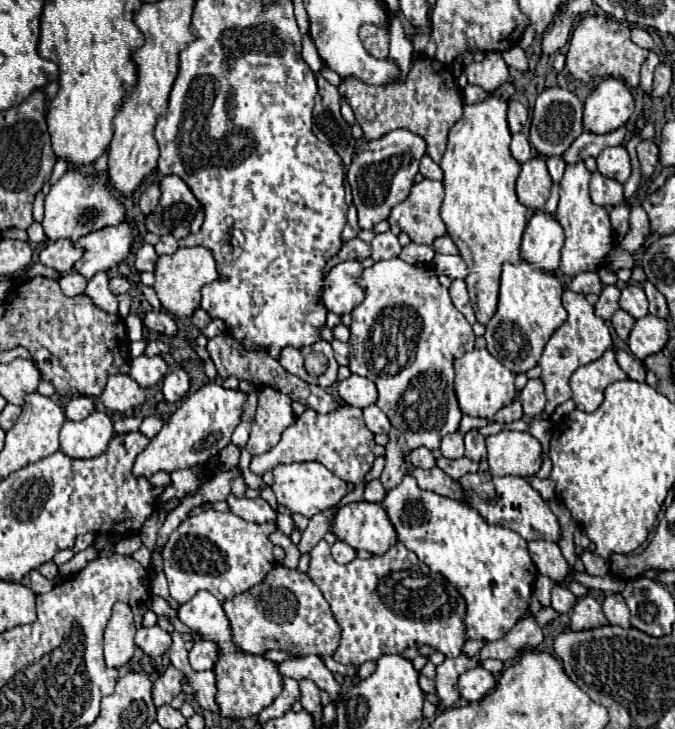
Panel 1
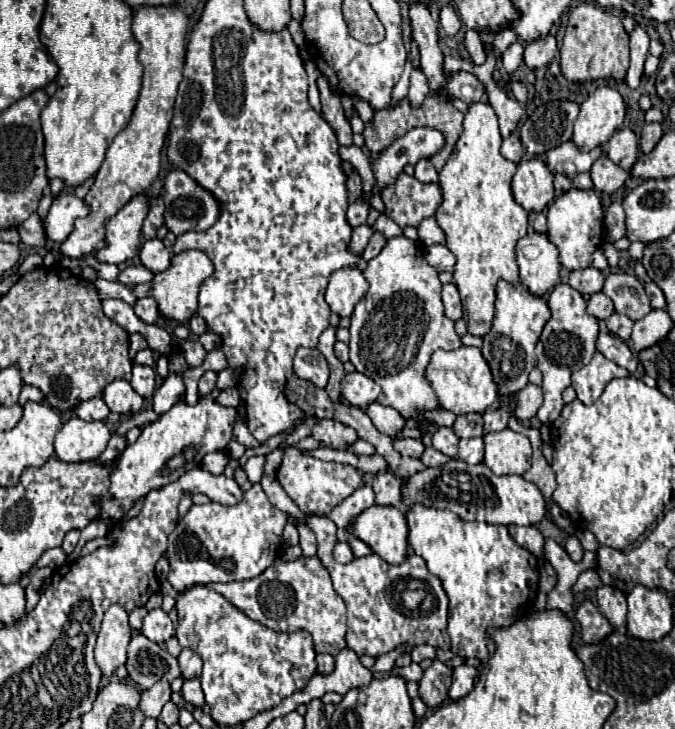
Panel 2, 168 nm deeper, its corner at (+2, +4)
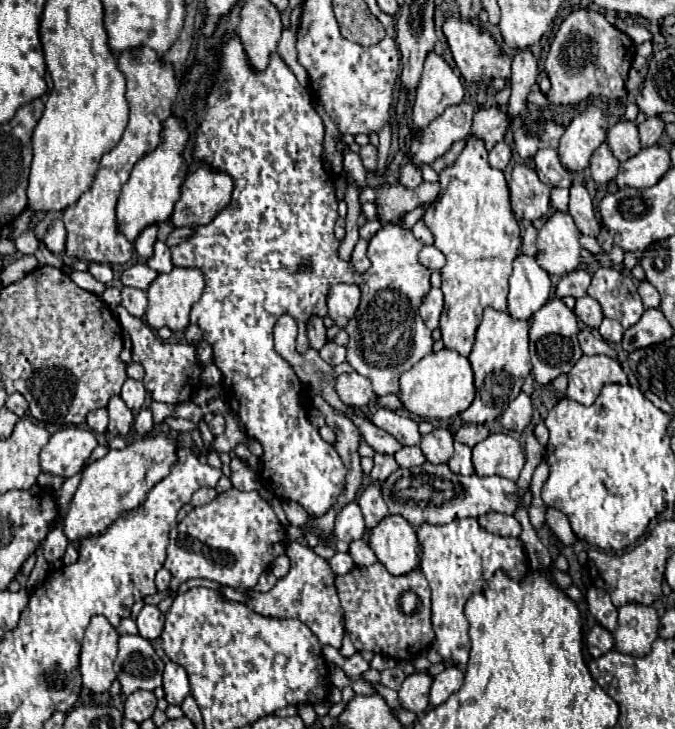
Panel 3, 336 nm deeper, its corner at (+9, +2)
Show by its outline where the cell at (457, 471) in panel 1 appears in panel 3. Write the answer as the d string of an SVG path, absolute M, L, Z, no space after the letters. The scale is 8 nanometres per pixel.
M402 447L396 455L394 455L396 463L400 467L416 467L416 465L422 465L426 461L426 457L422 455L420 447Z

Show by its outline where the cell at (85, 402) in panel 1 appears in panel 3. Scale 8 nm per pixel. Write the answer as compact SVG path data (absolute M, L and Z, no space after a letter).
M106 409L90 411L86 423L88 423L88 427L90 427L94 433L106 433L106 427L108 427L108 411L106 411Z

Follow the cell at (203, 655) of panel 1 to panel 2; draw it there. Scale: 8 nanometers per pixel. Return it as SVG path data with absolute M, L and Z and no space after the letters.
M183 649L177 659L179 659L179 667L181 667L181 677L187 677L187 679L189 677L199 677L203 661L193 649Z

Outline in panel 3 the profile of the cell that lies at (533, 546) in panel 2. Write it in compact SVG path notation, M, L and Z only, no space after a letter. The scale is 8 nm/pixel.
M488 513L478 517L478 523L496 535L502 537L518 537L520 535L520 523L516 521L514 515L500 515L500 513Z

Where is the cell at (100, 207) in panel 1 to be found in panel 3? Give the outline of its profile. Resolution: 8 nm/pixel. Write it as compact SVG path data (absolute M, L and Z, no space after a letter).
M58 219L58 221L54 221L54 223L48 227L48 231L46 231L46 235L44 235L42 243L44 243L44 245L46 245L54 255L64 253L66 229L64 229L64 223L62 223L60 219Z

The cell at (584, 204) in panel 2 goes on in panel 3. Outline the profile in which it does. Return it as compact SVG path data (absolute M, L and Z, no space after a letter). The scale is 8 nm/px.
M554 213L538 231L538 255L536 261L548 275L566 275L580 265L578 227L570 213Z

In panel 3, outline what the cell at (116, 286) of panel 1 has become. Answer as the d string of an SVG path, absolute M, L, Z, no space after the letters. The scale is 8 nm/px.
M136 263L136 265L128 267L122 273L120 281L122 281L122 285L128 285L128 287L136 287L136 289L146 291L156 277L158 277L158 273L154 269L150 269L146 263Z

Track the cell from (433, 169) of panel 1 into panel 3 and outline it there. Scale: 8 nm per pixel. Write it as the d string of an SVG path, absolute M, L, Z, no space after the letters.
M414 163L404 165L398 181L400 181L400 185L404 185L404 187L408 187L408 189L416 189L416 187L422 183L420 167L418 167L418 165L414 165Z

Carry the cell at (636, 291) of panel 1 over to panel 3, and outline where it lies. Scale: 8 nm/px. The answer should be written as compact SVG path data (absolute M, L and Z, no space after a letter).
M600 267L592 275L588 295L600 303L604 317L620 321L624 329L632 327L644 313L636 283L612 267Z

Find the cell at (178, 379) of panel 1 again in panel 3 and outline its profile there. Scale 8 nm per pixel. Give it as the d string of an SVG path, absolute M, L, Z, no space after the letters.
M142 409L134 421L134 431L138 435L146 435L154 429L154 423L152 423L152 411L150 409Z

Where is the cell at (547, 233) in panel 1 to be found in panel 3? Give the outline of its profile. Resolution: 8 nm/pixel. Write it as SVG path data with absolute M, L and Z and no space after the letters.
M518 255L510 275L508 313L514 319L528 321L550 299L550 277L538 267L534 257Z

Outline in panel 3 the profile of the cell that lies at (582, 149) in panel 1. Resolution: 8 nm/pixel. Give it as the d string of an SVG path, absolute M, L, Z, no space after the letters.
M540 149L534 155L536 163L536 173L542 183L552 185L552 187L570 187L574 173L566 171L558 159L558 153L554 149Z

